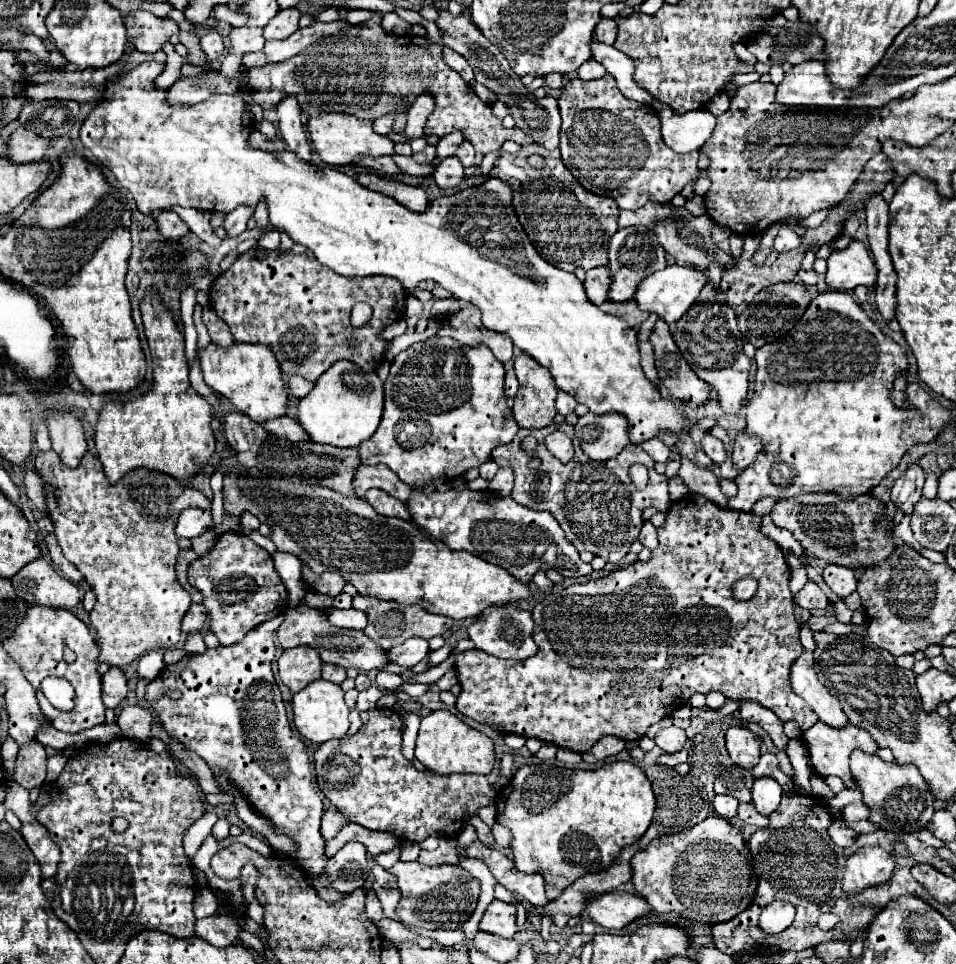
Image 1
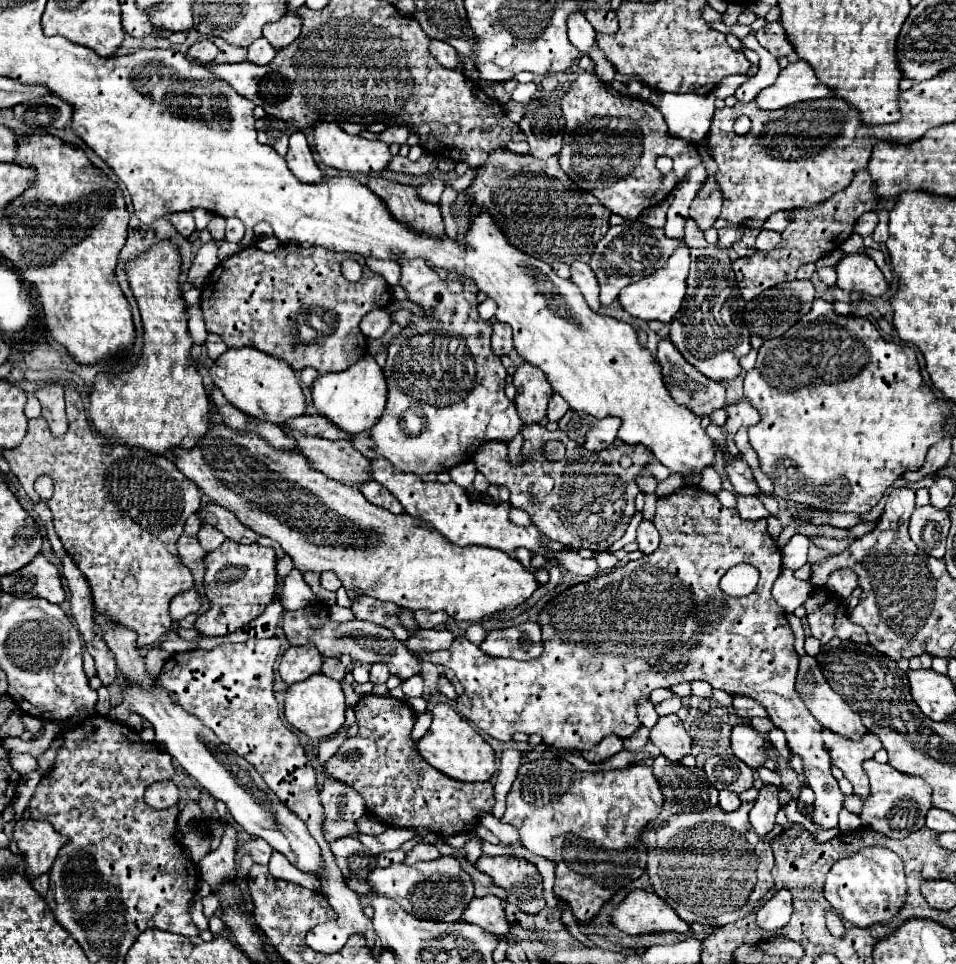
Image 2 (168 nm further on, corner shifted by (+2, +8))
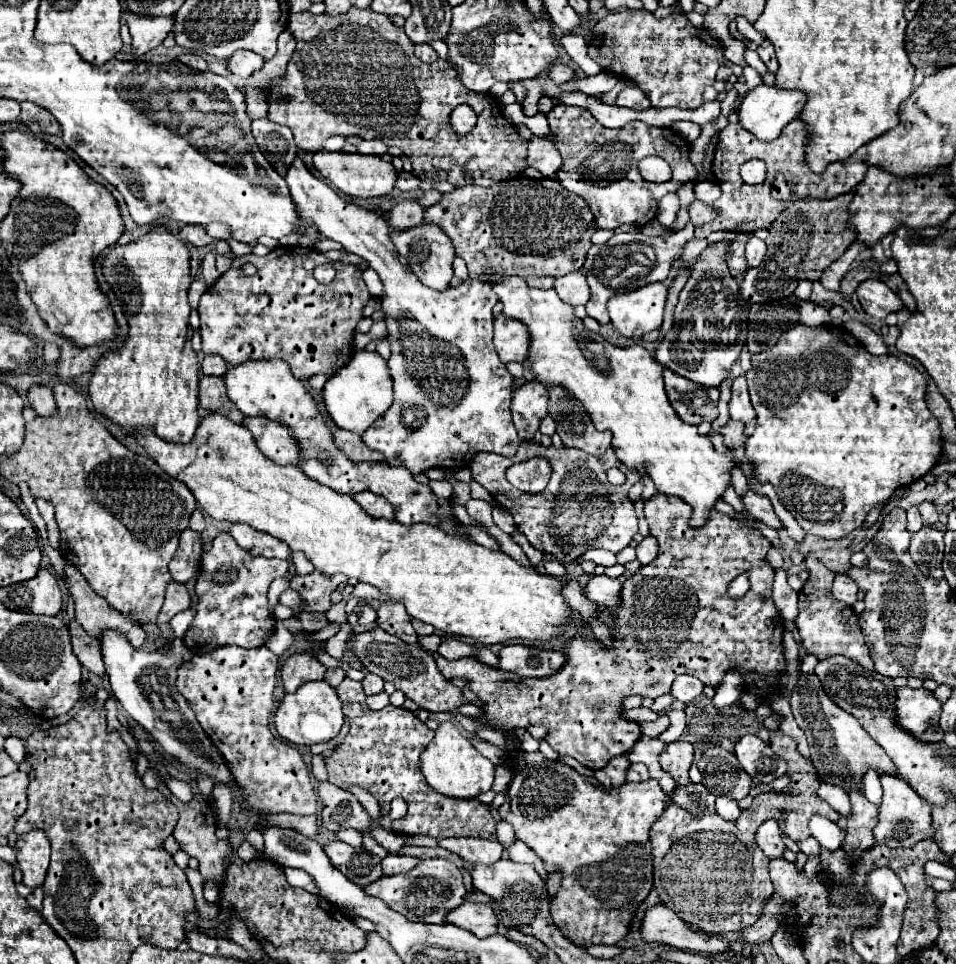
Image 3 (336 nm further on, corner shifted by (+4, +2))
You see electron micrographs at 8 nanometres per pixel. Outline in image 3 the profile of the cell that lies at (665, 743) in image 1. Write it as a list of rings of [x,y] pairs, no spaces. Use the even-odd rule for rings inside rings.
[[[674,741],[674,743],[668,743],[664,747],[664,751],[658,755],[660,759],[660,765],[664,771],[668,771],[676,783],[680,785],[686,785],[690,783],[688,779],[688,769],[694,761],[694,749],[688,741]]]

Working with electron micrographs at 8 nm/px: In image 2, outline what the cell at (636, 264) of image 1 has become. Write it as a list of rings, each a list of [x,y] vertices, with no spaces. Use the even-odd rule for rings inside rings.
[[[640,221],[610,227],[608,233],[596,243],[592,259],[588,261],[590,269],[594,271],[600,283],[600,305],[614,303],[620,289],[624,289],[630,283],[636,283],[642,275],[646,277],[656,269],[662,269],[676,247],[678,247],[678,241],[668,239],[664,235],[664,229],[654,229]]]

